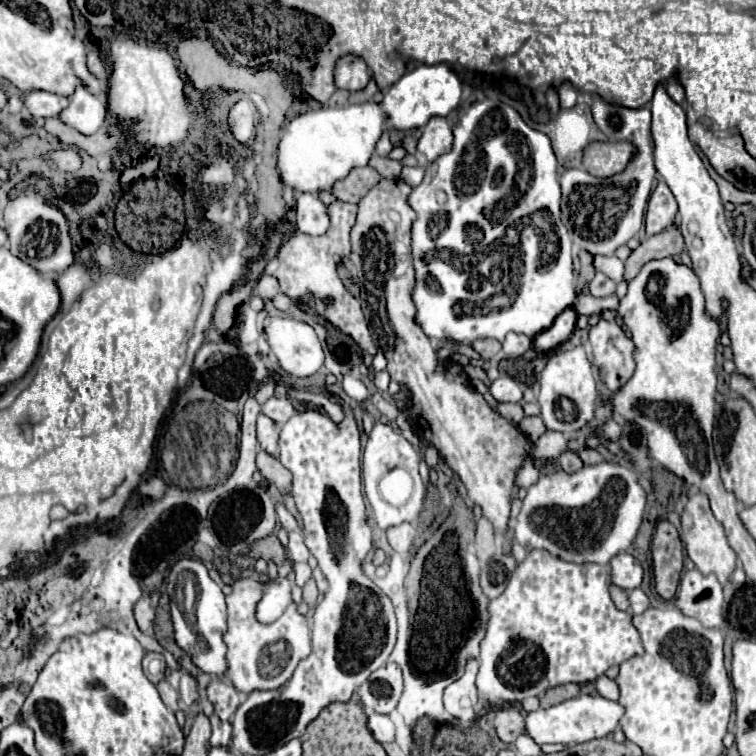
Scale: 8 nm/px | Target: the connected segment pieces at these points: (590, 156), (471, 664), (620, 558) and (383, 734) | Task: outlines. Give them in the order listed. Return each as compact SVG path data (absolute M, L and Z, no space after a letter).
M593 142L585 150L583 164L593 176L609 178L625 170L629 158L633 158L631 142Z
M471 658L465 666L465 674L457 682L451 682L443 692L445 710L459 722L473 722L481 712L477 686L475 686L477 668L479 668L479 662Z
M617 554L617 558L611 560L611 582L623 590L633 590L641 586L643 580L643 568L639 560L631 554Z
M373 714L373 716L369 716L369 728L371 728L373 736L375 736L381 744L395 740L395 732L393 732L395 726L393 726L391 718L385 716L385 714Z

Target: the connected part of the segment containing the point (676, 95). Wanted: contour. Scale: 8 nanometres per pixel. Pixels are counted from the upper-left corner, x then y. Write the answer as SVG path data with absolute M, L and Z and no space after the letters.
M669 78L669 82L665 82L665 88L669 92L669 96L677 102L677 104L685 104L685 90L683 86L677 82L677 78Z

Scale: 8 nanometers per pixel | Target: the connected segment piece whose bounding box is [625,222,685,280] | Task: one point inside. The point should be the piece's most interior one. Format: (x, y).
(670, 242)

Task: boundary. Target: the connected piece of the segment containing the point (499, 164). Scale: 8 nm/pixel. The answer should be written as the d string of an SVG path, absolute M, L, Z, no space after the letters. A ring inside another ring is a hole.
M485 98L485 100L475 102L469 108L465 108L461 112L459 120L453 124L451 150L437 156L431 162L431 166L425 164L423 182L417 188L413 188L413 192L409 194L409 206L417 212L417 220L413 222L413 228L411 228L413 266L415 266L415 278L417 278L415 286L413 286L413 304L417 310L415 322L417 322L417 326L421 326L425 336L435 338L435 340L455 342L459 346L473 344L475 340L485 340L485 338L493 338L493 340L503 342L509 332L517 332L517 334L525 334L525 336L533 338L535 334L547 330L553 324L553 320L557 318L557 314L561 314L565 308L573 306L573 302L575 302L573 252L571 252L571 238L567 234L567 228L561 222L561 216L559 216L561 214L559 204L561 204L561 190L559 190L559 178L557 178L557 160L555 160L549 138L543 132L527 126L523 122L521 114L515 108L511 108L509 104ZM537 222L545 222L545 230L549 230L549 234L555 234L557 244L559 244L557 254L553 254L551 260L545 260L545 268L541 266L541 242L539 242Z

